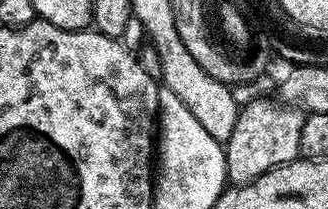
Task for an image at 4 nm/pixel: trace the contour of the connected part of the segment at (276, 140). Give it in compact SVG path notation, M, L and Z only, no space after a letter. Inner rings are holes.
M259 97L242 106L237 127L233 127L233 135L229 135L225 142L227 180L231 185L249 183L265 175L265 171L276 169L278 165L284 165L299 157L304 110L275 101Z

